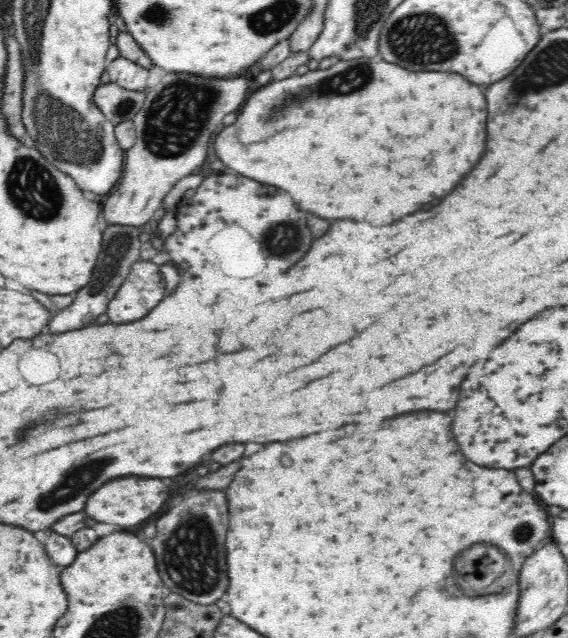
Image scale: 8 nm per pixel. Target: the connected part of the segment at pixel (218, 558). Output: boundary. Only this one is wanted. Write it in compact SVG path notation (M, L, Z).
M212 489L186 491L180 503L156 521L157 532L151 546L167 593L179 593L202 605L212 605L221 599L229 585L225 546L228 521L226 494Z

